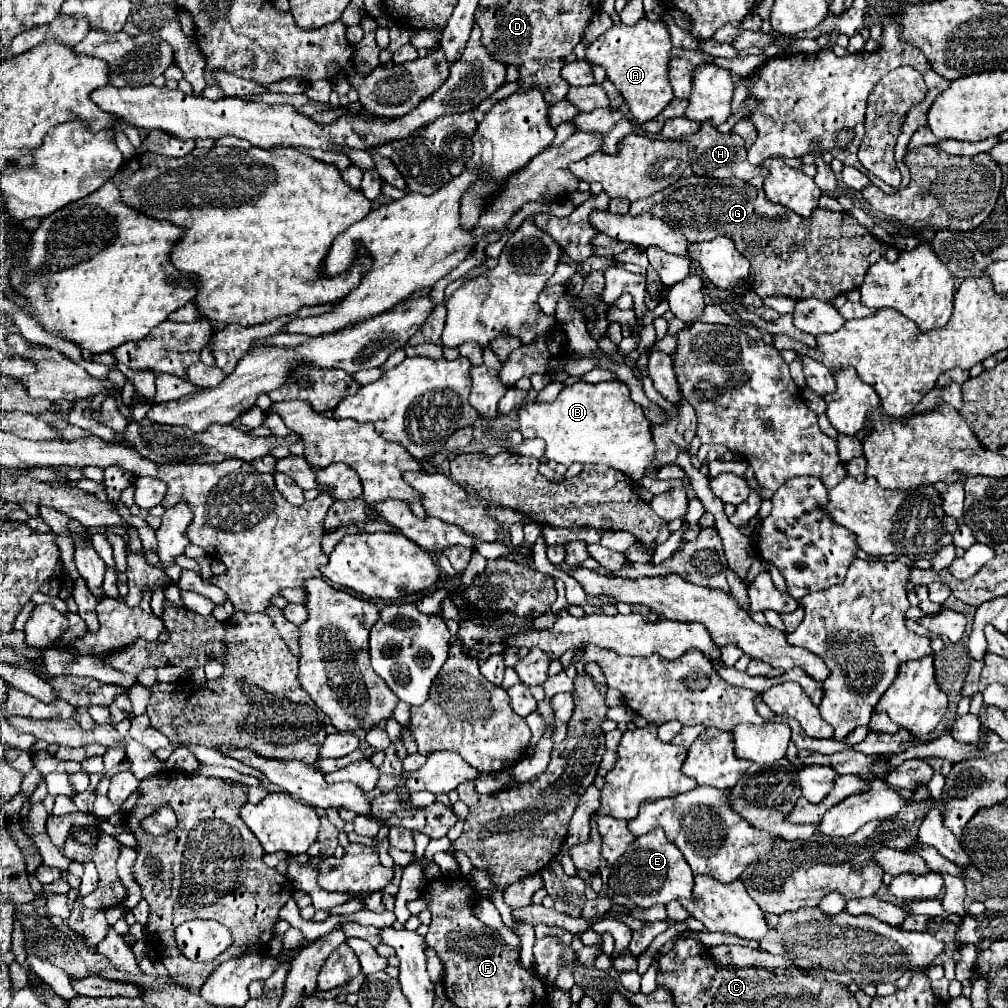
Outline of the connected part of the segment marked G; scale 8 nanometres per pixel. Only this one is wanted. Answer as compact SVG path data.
M691 175L675 181L649 199L631 203L629 213L657 215L667 225L679 229L689 243L707 241L717 235L733 237L739 253L751 263L751 279L755 283L751 289L761 299L785 295L795 301L817 297L831 303L837 295L861 287L867 269L881 257L891 263L899 257L895 247L883 245L849 213L817 208L803 223L797 213L771 203L763 189L755 189L739 179L719 181Z

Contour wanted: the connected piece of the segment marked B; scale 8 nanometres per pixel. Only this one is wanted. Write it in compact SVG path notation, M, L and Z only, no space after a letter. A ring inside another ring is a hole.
M607 381L607 383L575 383L565 387L555 401L551 403L525 403L517 411L519 417L519 431L525 439L543 439L545 441L545 459L571 467L573 463L593 463L593 465L609 465L619 469L627 477L639 481L645 471L651 467L655 457L655 445L651 439L651 421L645 417L641 405L633 403L629 397L629 387L621 381Z

